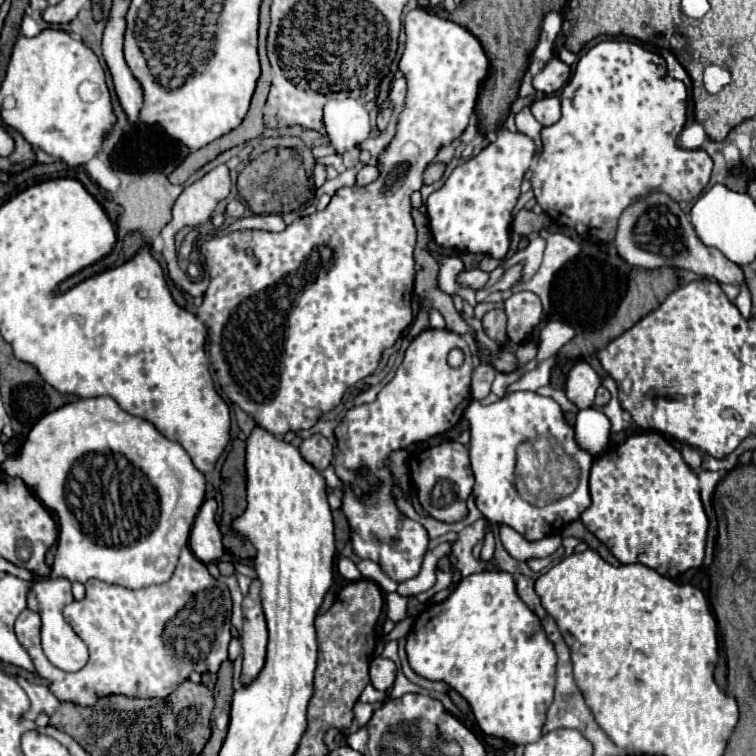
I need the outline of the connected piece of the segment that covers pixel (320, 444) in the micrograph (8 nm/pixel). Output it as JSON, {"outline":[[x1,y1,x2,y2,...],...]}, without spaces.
{"outline":[[313,434,311,438,303,440,303,444,299,446,299,450,301,450,303,458,305,458,313,468,317,468,319,472,325,470,325,468,331,464,331,460,333,460,333,446,331,446,331,442,329,442,325,436,321,436,321,434]]}

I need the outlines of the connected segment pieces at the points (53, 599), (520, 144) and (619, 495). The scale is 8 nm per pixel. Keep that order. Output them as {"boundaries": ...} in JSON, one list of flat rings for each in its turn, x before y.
{"boundaries":[[[43,578,38,580,38,585,33,585,31,588,33,592,29,594,29,608,33,612,39,612,41,614,41,622,43,622,43,628,41,628,41,642,43,642,43,652,45,656,61,670,65,672,77,672,81,670,85,664,87,664,87,646,85,642,73,632,73,628,65,622,63,618,63,606,71,604,73,602,73,595,71,590,71,582,65,580,65,578,59,578,59,580,52,580,51,578]],[[499,128,495,142,485,146,475,158,457,166,445,184,427,198,433,240,443,248,489,254,503,260,509,250,511,210,517,204,523,174,529,170,533,154,535,142,529,136]],[[633,434,615,450,595,458,589,492,591,506,581,514,581,522,619,562,639,562,667,578,703,564,709,522,699,498,699,478,661,434]]]}

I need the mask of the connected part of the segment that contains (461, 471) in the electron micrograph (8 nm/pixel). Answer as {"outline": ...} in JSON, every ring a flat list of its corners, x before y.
{"outline":[[456,440,444,441,433,448,417,454,417,460,409,462,411,478,417,486,417,496,423,510,441,522,457,522,467,514,467,498,473,488,473,472,469,464,469,454,463,444]]}

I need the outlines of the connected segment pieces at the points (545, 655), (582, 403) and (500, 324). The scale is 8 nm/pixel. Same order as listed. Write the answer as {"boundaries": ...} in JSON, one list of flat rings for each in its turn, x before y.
{"boundaries":[[[483,570,483,572,477,572,477,574,471,574,471,576,465,576,461,578,459,586,451,592,451,596,439,604,429,604,429,608,425,608,413,622,413,628,411,632,407,634,407,642,405,642,405,650,407,650,407,658,409,658,409,664,411,668,427,678,427,680,441,680,445,684,449,684,451,688,455,688,471,706,477,722,479,722,479,728,485,732,485,734,491,734,491,736,497,736,497,738,503,738,505,742,509,744,529,744,529,742,535,742,539,736,541,736,541,728,545,724,545,712,553,700,553,688,555,688,555,664,557,664,557,654,555,654,555,648,551,646,547,634,543,632,543,626,539,622,539,618,521,602,521,598,517,596,515,592,515,580,511,574,507,572,489,572,489,570]],[[577,362,565,384,567,398,572,401,578,409,585,409,593,406,595,390,601,386,601,378,595,374,595,370,587,362]],[[491,310,483,316,483,328,485,328,485,334,489,338,493,338,499,346,505,342,505,324,507,324,507,318,505,318,505,312,503,310]]]}

